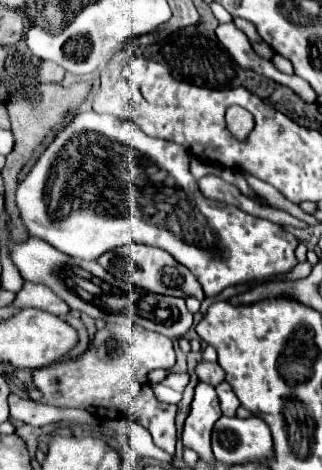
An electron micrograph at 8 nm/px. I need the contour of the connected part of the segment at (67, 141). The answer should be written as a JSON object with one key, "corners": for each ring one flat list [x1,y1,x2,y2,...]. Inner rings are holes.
{"corners":[[95,111,79,113,19,183,17,207,29,237,43,239,71,257,97,259,105,251,129,243,161,247,193,271,205,297,215,297,223,289,239,283,263,283,293,271,297,267,297,237,269,219,253,217,235,205,207,199,201,193,197,179,189,173,189,161,191,155,181,145,149,137,133,121,115,115,99,115]]}

